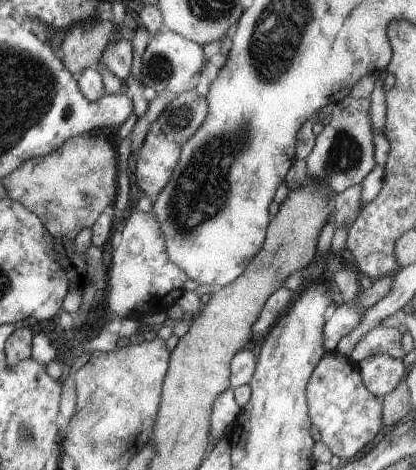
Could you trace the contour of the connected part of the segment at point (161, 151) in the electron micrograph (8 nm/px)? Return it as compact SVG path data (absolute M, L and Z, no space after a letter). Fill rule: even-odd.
M163 132L147 134L137 155L135 177L146 197L155 197L169 183L180 158L181 147Z

